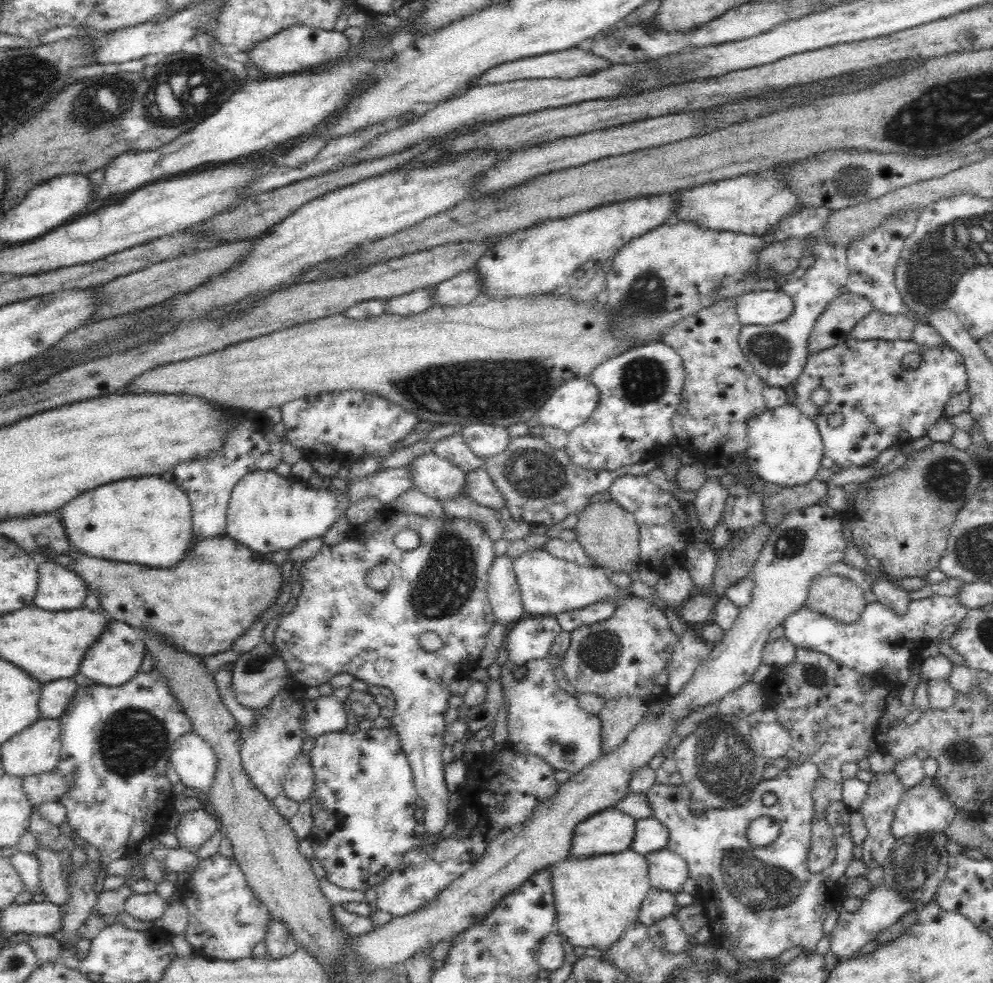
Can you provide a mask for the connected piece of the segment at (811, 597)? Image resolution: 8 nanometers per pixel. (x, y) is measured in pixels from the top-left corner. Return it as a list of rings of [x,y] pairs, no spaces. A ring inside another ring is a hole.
[[[829,572],[812,578],[806,594],[805,606],[821,612],[844,624],[860,618],[864,608],[864,590],[849,577],[831,575]]]

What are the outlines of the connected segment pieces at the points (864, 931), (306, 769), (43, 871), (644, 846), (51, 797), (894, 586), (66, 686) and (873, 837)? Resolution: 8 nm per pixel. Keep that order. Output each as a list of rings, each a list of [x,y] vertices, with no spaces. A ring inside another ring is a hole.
[[[882,883],[881,886],[871,890],[865,896],[856,912],[846,911],[841,904],[837,907],[839,918],[830,934],[831,945],[829,951],[839,960],[849,959],[860,952],[867,942],[875,940],[884,929],[892,926],[902,914],[906,914],[908,910],[917,910],[921,905],[920,903],[912,903],[908,899],[902,899],[898,892]]]
[[[300,753],[288,768],[282,792],[288,799],[300,804],[308,800],[315,782],[310,754]]]
[[[37,846],[36,851],[31,853],[37,859],[39,879],[44,896],[51,903],[64,904],[69,897],[63,878],[63,866],[68,862],[71,852],[67,850],[54,851],[50,848]]]
[[[656,818],[636,819],[631,850],[641,855],[664,849],[668,843],[668,829]]]
[[[54,771],[25,775],[21,780],[22,791],[28,795],[28,801],[36,806],[58,801],[58,798],[68,790],[66,782]]]
[[[880,568],[879,576],[864,570],[871,577],[870,590],[876,595],[878,602],[884,603],[896,614],[904,614],[908,608],[908,591],[900,587],[894,577]]]
[[[71,678],[42,683],[39,699],[39,716],[42,719],[58,719],[72,701],[78,684]]]
[[[892,771],[886,773],[872,772],[872,774],[874,777],[868,783],[862,805],[858,808],[858,811],[862,814],[862,819],[864,819],[864,823],[866,823],[866,827],[868,827],[868,837],[861,845],[862,857],[860,860],[866,864],[869,870],[881,866],[896,843],[897,839],[892,835],[891,824],[894,820],[895,810],[905,790],[900,779]]]

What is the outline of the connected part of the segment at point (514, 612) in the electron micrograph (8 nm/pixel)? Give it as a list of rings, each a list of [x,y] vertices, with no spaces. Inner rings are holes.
[[[507,553],[494,556],[487,573],[487,593],[495,620],[510,628],[527,615],[522,606],[512,558]]]

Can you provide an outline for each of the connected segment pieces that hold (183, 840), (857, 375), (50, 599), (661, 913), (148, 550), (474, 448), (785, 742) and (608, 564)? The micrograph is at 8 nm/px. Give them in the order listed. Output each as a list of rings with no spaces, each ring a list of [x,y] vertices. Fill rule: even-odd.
[[[205,806],[184,813],[172,834],[178,847],[197,853],[204,846],[204,842],[219,830],[221,827],[216,815]]]
[[[854,340],[838,343],[827,350],[810,353],[808,364],[802,374],[793,382],[796,398],[793,402],[804,416],[812,419],[818,427],[824,445],[824,455],[831,458],[842,469],[874,464],[877,456],[887,448],[908,445],[916,438],[928,434],[928,430],[944,415],[946,403],[959,392],[967,390],[967,369],[964,357],[958,351],[942,344],[940,348],[922,349],[910,340]],[[908,353],[919,353],[922,361],[914,370],[903,370],[902,358]],[[816,388],[825,388],[828,401],[817,405],[811,394]],[[830,415],[842,415],[842,424],[832,427],[828,424]]]
[[[39,559],[38,586],[31,604],[48,611],[80,608],[88,587],[72,569]]]
[[[651,887],[642,900],[638,919],[642,924],[651,925],[667,916],[674,915],[679,907],[676,905],[674,894]]]
[[[159,475],[134,476],[102,484],[76,496],[58,508],[56,514],[73,550],[96,558],[104,558],[104,560],[120,560],[120,562],[141,564],[145,567],[170,568],[182,558],[182,554],[188,552],[192,542],[197,540],[190,529],[192,517],[187,495],[176,484],[164,481]]]
[[[478,422],[462,425],[460,434],[470,451],[481,459],[506,450],[510,439],[506,427]]]
[[[778,722],[753,723],[751,732],[750,749],[768,760],[786,756],[786,752],[791,748],[790,734]]]
[[[612,500],[588,503],[573,528],[586,554],[605,571],[632,573],[639,569],[639,530],[635,516]]]

